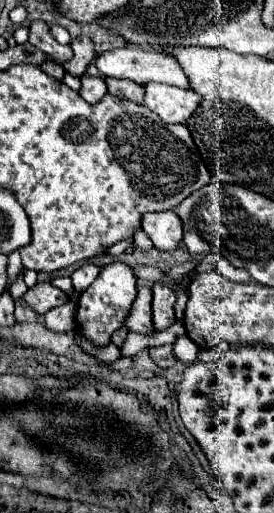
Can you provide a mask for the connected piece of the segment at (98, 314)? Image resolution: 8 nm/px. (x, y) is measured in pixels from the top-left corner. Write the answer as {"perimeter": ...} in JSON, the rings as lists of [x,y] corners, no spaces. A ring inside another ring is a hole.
{"perimeter":[[[115,262],[105,266],[97,280],[79,294],[77,300],[77,312],[75,312],[75,320],[77,320],[77,332],[89,340],[93,346],[107,346],[111,344],[111,334],[115,330],[119,330],[121,326],[125,326],[127,314],[135,302],[137,296],[137,286],[135,286],[135,274],[131,270],[131,266],[123,264],[123,262]]]}

